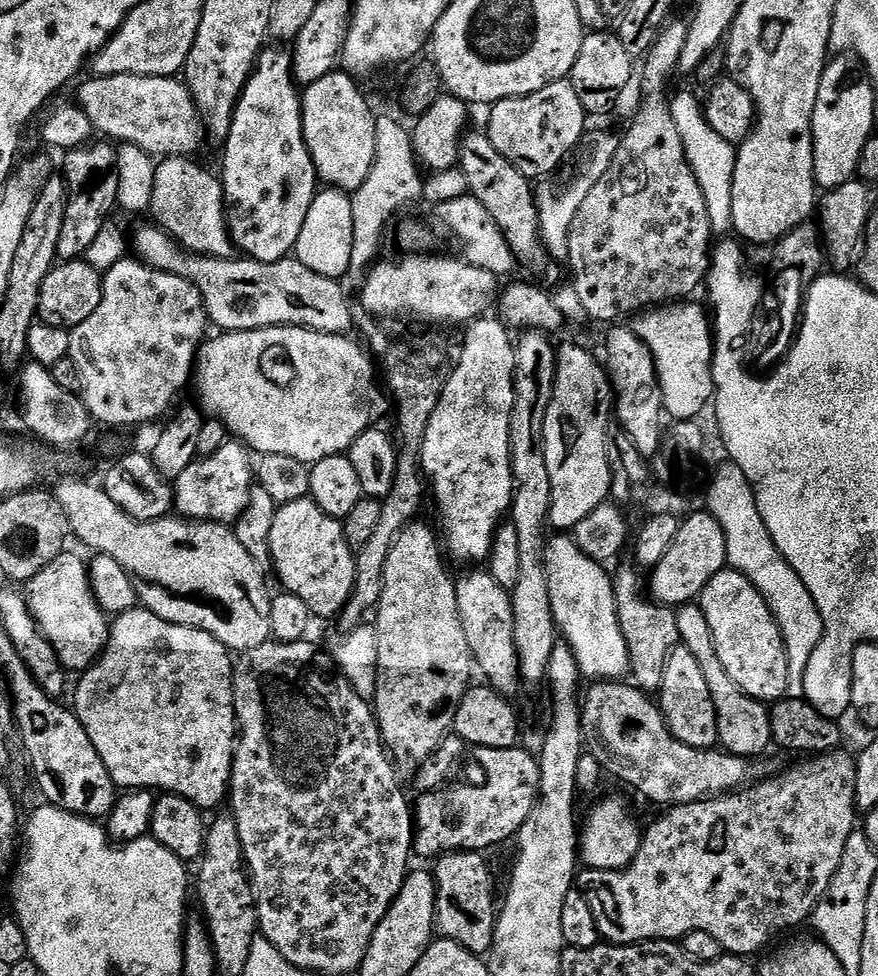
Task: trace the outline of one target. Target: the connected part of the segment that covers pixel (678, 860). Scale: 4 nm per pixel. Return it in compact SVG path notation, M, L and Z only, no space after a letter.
M845 750L825 752L823 754L813 755L811 758L801 759L804 760L801 762L801 764L796 764L793 766L793 768L788 768L785 770L785 772L780 772L777 774L777 776L770 777L769 780L758 781L759 779L757 779L755 782L749 783L747 786L737 791L725 792L722 796L710 796L706 800L690 802L689 804L673 804L667 810L661 811L664 813L662 813L661 816L649 826L649 828L646 828L640 842L638 854L630 866L622 868L618 872L603 872L597 868L581 871L578 876L578 888L579 891L584 893L586 902L590 902L590 914L594 914L594 922L598 926L601 937L603 937L603 939L610 944L643 944L646 940L670 940L673 942L680 942L683 941L686 934L690 934L691 932L701 932L702 934L710 934L713 938L718 938L720 947L725 953L733 956L752 958L752 955L754 955L755 952L762 951L763 948L775 938L775 936L780 936L783 934L783 932L788 932L791 930L791 928L798 927L799 924L807 925L810 920L810 913L815 910L816 903L818 903L818 901L821 900L826 894L826 890L830 886L830 882L838 870L838 862L842 862L842 850L846 846L846 838L850 838L850 834L857 831L858 828L858 820L856 824L856 815L858 815L858 809L856 806L856 761L853 753L850 754L844 751Z

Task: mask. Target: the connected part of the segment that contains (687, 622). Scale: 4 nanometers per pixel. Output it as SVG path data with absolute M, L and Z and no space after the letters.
M693 602L685 604L676 612L676 621L678 622L678 634L680 635L680 644L690 654L694 654L694 659L698 661L698 666L702 666L702 674L706 678L706 686L710 686L710 694L714 698L714 710L716 711L716 722L718 724L717 741L719 747L725 753L733 756L747 756L757 758L769 747L773 747L772 739L772 718L770 715L769 705L761 704L759 700L752 700L738 686L734 686L734 678L726 674L722 662L718 659L718 654L714 650L714 638L710 638L710 626L706 623L706 616L702 614L699 603Z

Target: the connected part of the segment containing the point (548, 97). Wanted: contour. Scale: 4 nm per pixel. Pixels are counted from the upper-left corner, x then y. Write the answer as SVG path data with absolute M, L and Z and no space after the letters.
M568 78L556 80L534 94L499 100L489 112L486 131L494 150L529 178L550 175L584 136L586 113Z

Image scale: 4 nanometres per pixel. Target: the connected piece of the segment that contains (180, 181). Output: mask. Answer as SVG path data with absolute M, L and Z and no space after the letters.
M170 156L161 159L156 165L154 174L154 194L152 195L152 207L150 216L153 221L171 236L176 237L176 243L188 252L195 252L198 256L227 256L234 252L232 236L226 230L216 232L215 216L216 204L218 208L218 180L208 172L203 172L196 165L195 159L186 156Z

